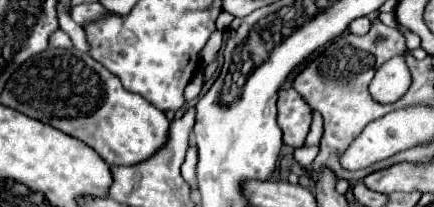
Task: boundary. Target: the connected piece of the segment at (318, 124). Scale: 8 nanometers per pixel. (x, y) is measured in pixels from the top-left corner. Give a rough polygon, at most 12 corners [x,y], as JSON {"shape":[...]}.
{"shape":[[313,112],[313,126],[303,146],[317,146],[323,134],[323,118]]}

